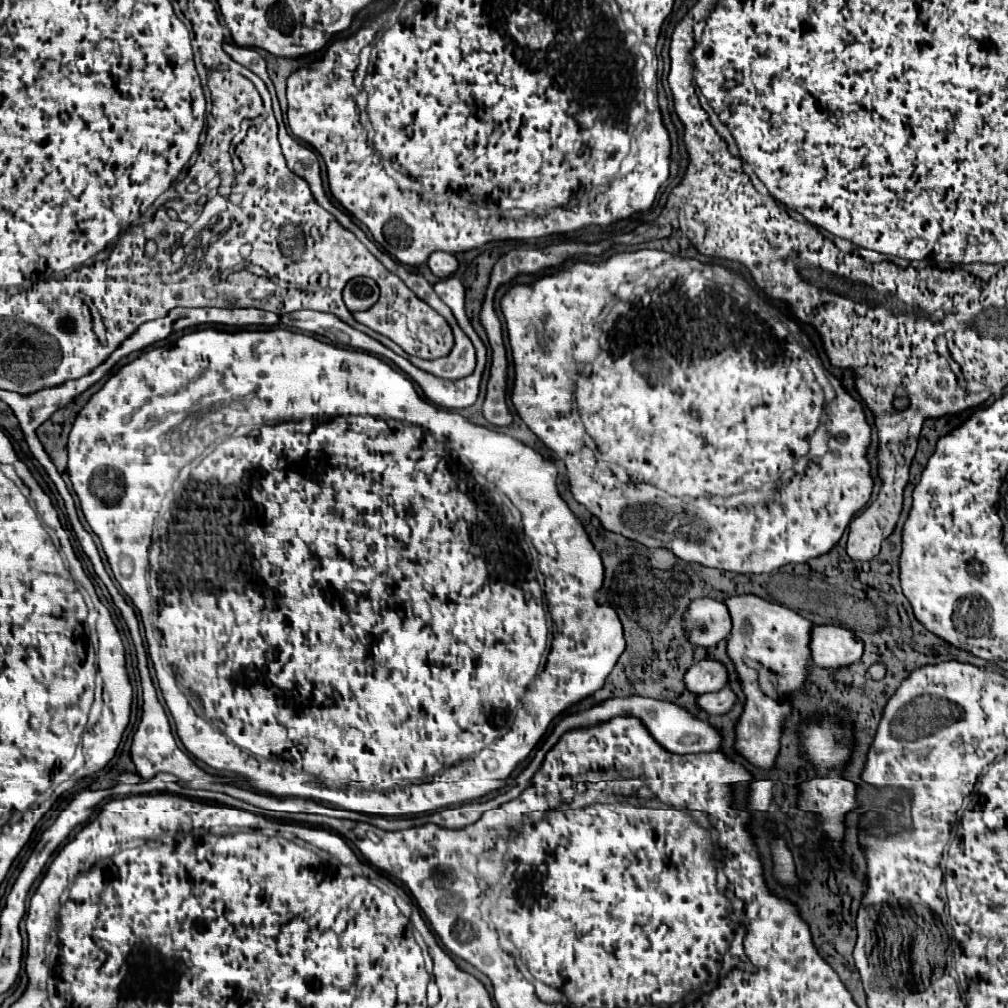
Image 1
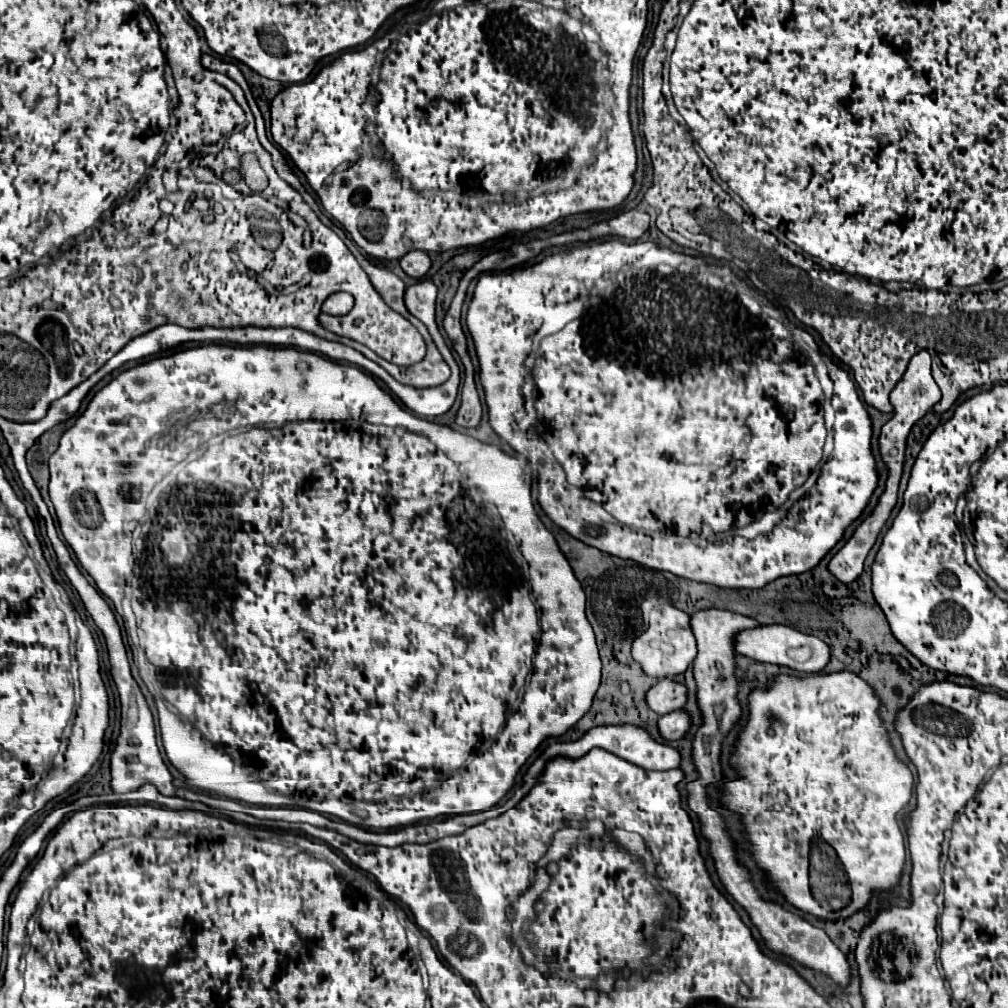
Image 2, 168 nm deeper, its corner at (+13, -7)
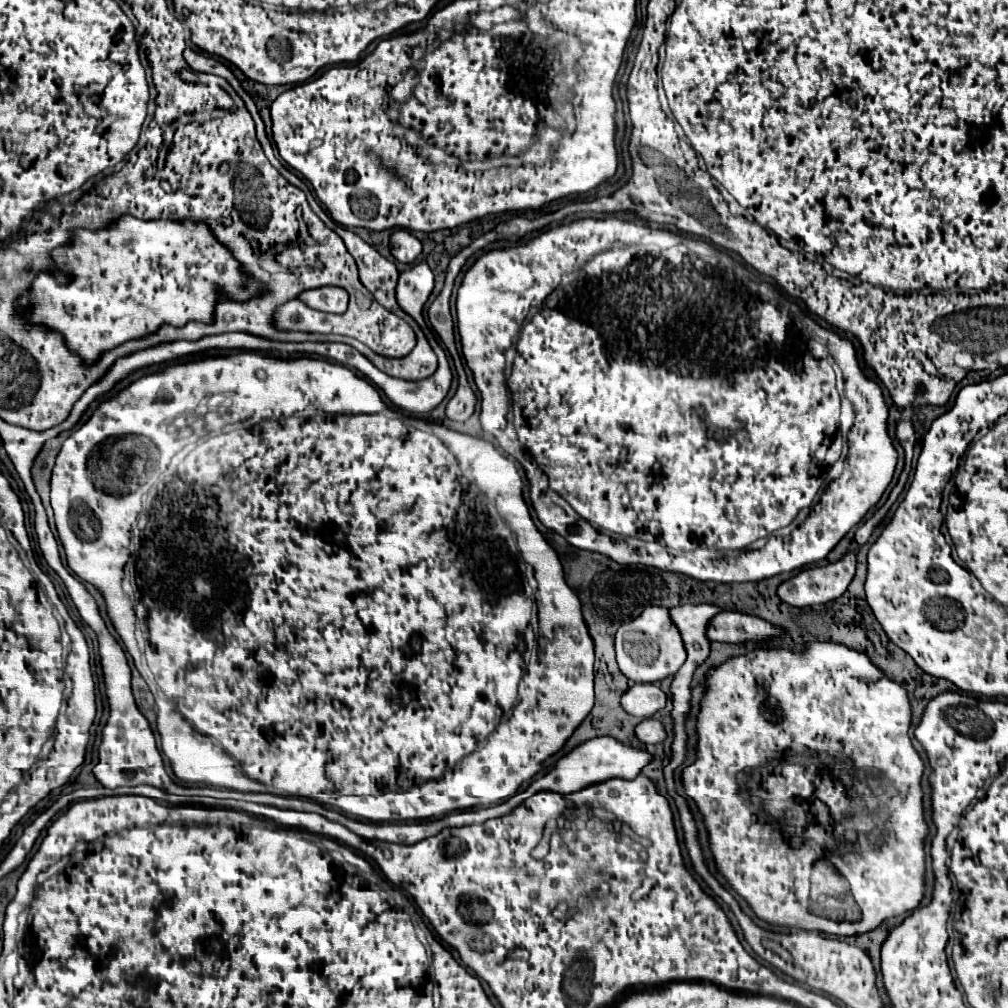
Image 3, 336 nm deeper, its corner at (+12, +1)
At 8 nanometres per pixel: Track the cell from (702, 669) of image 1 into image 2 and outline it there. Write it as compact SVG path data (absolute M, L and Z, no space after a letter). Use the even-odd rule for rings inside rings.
M670 678L658 680L646 692L646 704L658 716L664 716L664 714L670 714L674 710L680 710L686 704L686 686L684 684L676 684Z

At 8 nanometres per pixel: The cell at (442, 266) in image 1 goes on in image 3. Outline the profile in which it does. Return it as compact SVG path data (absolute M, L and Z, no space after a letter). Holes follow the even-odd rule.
M397 230L391 234L391 254L403 264L415 264L419 254L423 252L421 242L409 234L407 230Z

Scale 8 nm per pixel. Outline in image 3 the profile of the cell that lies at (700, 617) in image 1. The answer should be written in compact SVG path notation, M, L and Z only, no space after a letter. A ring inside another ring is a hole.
M649 606L633 622L621 624L615 634L615 650L619 670L633 682L657 682L667 676L673 676L687 658L681 634L671 622L669 610L663 606Z

